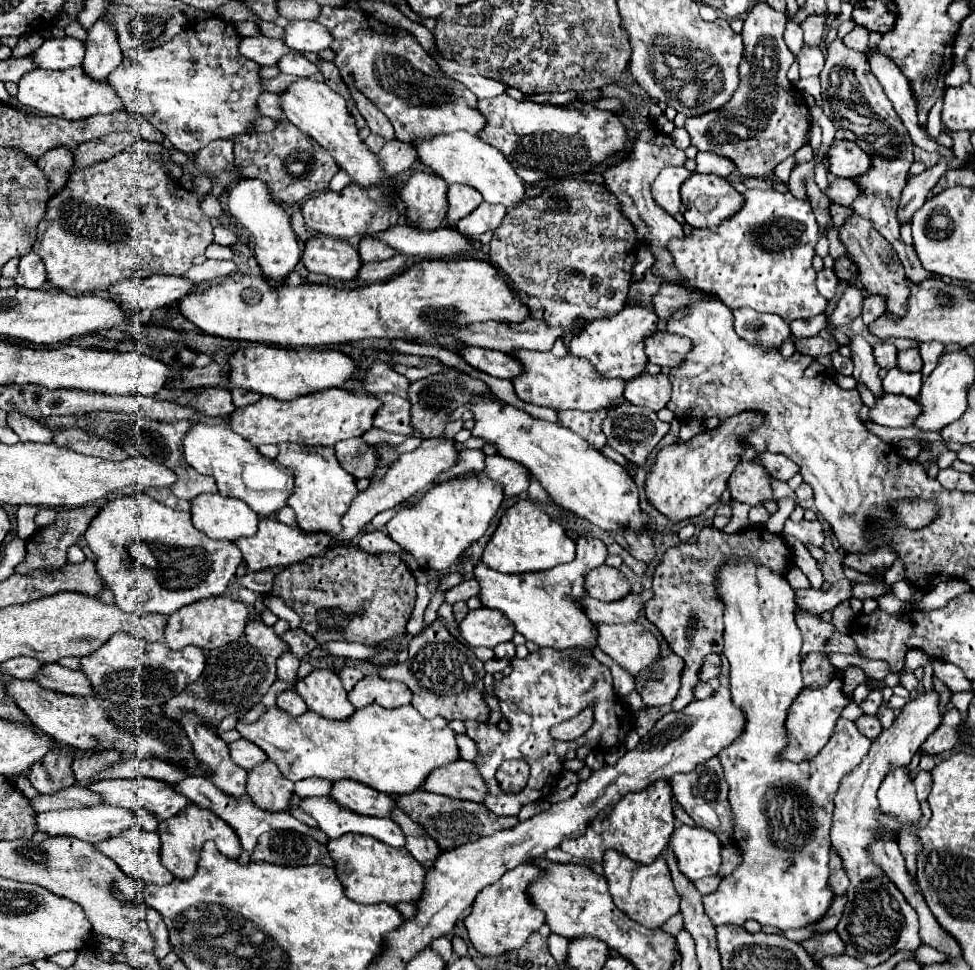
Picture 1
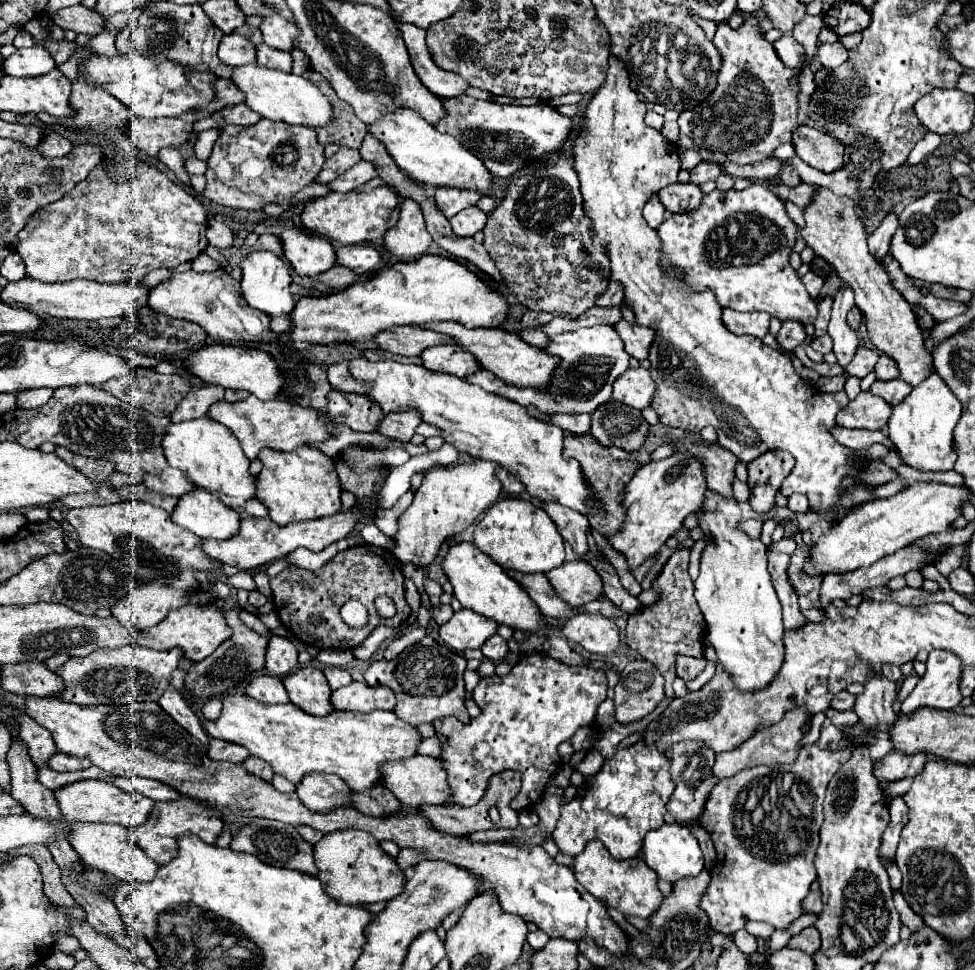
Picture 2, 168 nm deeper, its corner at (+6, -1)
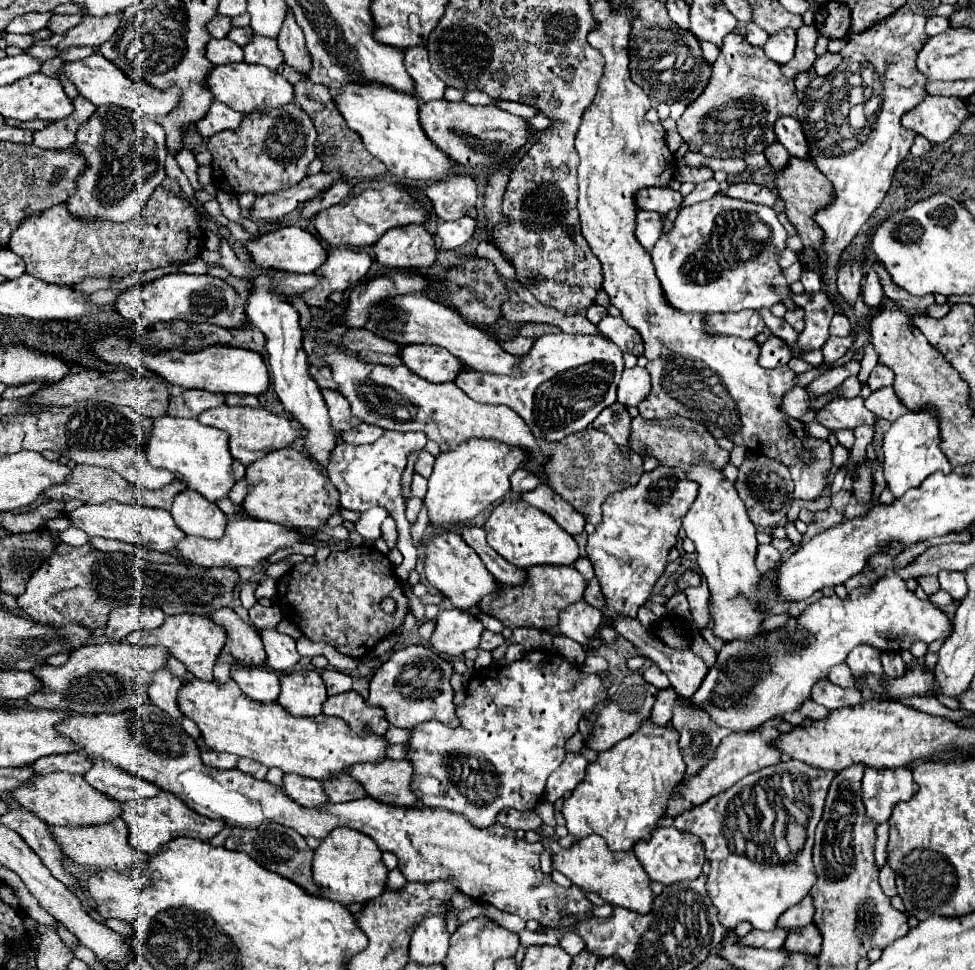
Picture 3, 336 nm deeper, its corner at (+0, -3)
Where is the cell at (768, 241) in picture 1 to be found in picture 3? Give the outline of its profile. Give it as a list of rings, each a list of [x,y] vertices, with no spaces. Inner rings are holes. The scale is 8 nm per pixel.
[[[717,192],[711,200],[697,202],[679,210],[679,216],[669,232],[663,232],[657,244],[651,248],[657,278],[661,280],[667,300],[683,312],[741,312],[745,308],[773,308],[791,298],[791,286],[787,284],[779,266],[779,254],[787,248],[787,230],[777,220],[777,212],[771,206],[737,200]],[[751,220],[761,220],[765,232],[757,232]]]

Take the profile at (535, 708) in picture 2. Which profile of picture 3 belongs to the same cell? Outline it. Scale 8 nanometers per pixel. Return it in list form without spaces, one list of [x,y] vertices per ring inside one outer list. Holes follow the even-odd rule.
[[[531,650],[523,656],[523,660],[513,662],[507,668],[485,668],[485,670],[477,670],[473,674],[473,678],[469,680],[467,688],[467,698],[463,702],[463,706],[457,708],[457,716],[461,720],[459,728],[449,728],[447,724],[441,724],[439,720],[431,720],[425,724],[417,724],[417,728],[413,728],[411,740],[409,740],[409,760],[415,768],[413,774],[413,790],[417,792],[417,796],[421,796],[421,802],[429,808],[443,808],[449,810],[453,814],[461,814],[465,818],[469,818],[469,822],[477,828],[487,828],[495,822],[495,816],[503,810],[503,808],[515,808],[515,810],[533,810],[541,800],[543,800],[543,790],[545,790],[545,782],[549,778],[551,772],[555,772],[561,762],[565,760],[565,742],[579,730],[579,720],[583,714],[593,712],[593,708],[597,704],[601,704],[607,698],[607,688],[603,686],[603,680],[599,674],[585,674],[583,670],[579,670],[575,664],[569,664],[567,658],[563,658],[557,652],[543,652],[543,650]]]

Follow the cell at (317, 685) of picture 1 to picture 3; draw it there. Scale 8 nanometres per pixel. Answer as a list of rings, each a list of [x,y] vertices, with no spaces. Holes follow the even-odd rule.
[[[303,668],[281,676],[279,704],[293,716],[321,714],[325,698],[325,682],[321,682],[321,674],[315,668]]]

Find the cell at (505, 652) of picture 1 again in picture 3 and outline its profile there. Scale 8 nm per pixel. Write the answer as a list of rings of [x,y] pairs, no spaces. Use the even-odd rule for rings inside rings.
[[[485,630],[483,636],[481,636],[481,644],[479,644],[479,650],[487,650],[487,652],[493,652],[497,646],[505,644],[505,638],[501,634],[495,634],[491,630]]]

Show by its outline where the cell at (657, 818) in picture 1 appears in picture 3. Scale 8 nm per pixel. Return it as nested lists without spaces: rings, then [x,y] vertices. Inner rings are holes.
[[[645,720],[635,734],[599,752],[597,762],[587,766],[585,780],[563,804],[561,812],[567,820],[569,834],[577,840],[597,834],[611,850],[621,852],[631,850],[637,840],[649,840],[659,820],[665,816],[671,792],[685,774],[677,740],[679,734],[673,728],[655,726],[651,720]]]

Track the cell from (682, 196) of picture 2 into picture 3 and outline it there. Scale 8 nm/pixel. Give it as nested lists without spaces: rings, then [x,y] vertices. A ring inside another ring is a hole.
[[[643,188],[637,194],[637,206],[641,210],[655,210],[663,216],[669,210],[679,210],[681,202],[683,202],[681,192],[671,188]]]

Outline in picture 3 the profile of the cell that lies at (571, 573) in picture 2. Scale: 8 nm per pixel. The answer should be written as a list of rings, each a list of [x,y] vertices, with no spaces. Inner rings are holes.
[[[537,566],[525,570],[529,580],[523,586],[503,586],[497,596],[485,596],[481,600],[481,612],[495,616],[501,620],[505,628],[519,628],[519,626],[531,626],[531,628],[543,628],[553,630],[559,624],[559,614],[569,604],[581,602],[585,592],[585,578],[573,568],[573,566]]]

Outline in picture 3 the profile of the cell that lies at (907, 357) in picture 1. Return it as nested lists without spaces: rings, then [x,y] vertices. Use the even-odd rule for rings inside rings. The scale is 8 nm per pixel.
[[[877,364],[875,366],[875,370],[871,372],[871,376],[869,376],[869,380],[867,380],[867,386],[871,388],[871,390],[879,390],[879,388],[883,388],[883,386],[891,386],[893,384],[893,372],[891,372],[891,368],[885,368],[883,364]]]

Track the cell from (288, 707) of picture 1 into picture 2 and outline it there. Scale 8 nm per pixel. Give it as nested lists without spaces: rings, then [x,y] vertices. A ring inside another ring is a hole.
[[[255,674],[249,680],[245,694],[265,704],[285,704],[289,700],[283,682],[277,676],[267,676],[267,674]]]

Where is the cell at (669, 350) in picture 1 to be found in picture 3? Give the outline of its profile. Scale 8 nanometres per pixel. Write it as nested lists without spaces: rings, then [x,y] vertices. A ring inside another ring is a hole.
[[[605,316],[599,324],[597,324],[599,332],[603,336],[607,336],[609,340],[613,340],[623,352],[631,352],[635,356],[643,354],[643,344],[641,344],[641,334],[631,328],[621,316],[613,318],[613,316]]]

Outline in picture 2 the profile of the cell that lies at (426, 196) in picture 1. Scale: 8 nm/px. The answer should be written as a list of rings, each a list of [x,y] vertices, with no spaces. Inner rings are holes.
[[[403,200],[399,222],[383,236],[385,250],[393,256],[415,260],[427,252],[429,244],[431,234],[425,230],[423,212],[419,210],[419,204]]]

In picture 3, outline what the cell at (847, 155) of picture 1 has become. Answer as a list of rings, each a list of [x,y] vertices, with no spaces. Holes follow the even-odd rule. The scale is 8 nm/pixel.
[[[791,116],[779,118],[775,124],[775,134],[777,134],[777,140],[789,150],[791,156],[797,156],[803,160],[809,158],[809,144],[805,140],[805,132],[801,132],[801,124],[797,124],[795,118]]]

